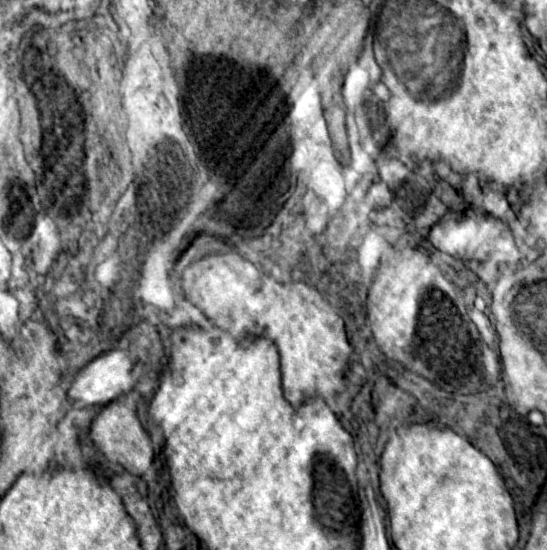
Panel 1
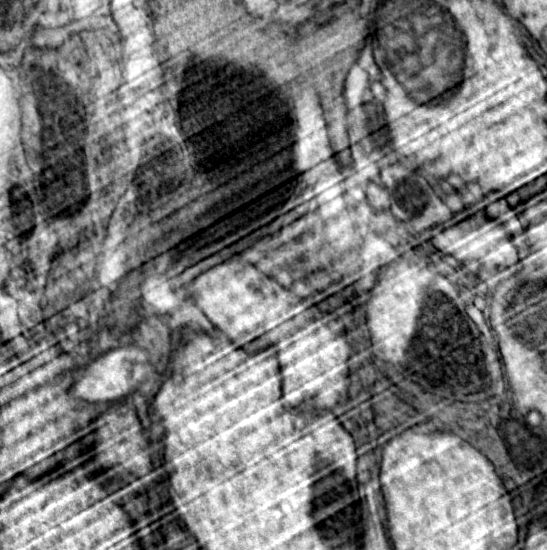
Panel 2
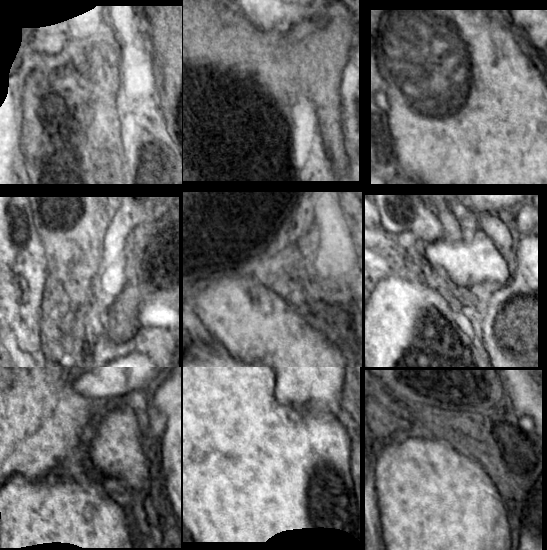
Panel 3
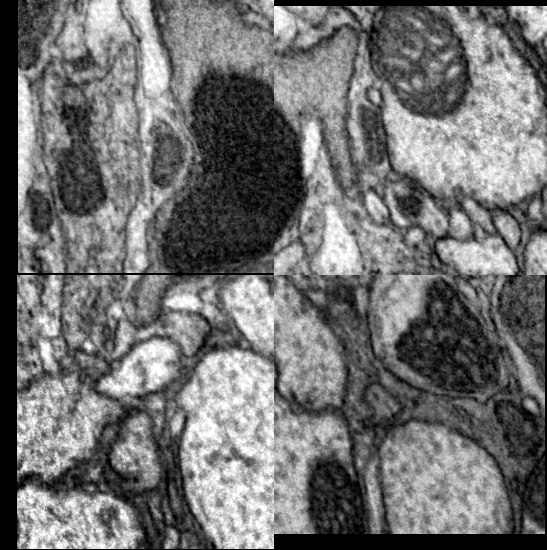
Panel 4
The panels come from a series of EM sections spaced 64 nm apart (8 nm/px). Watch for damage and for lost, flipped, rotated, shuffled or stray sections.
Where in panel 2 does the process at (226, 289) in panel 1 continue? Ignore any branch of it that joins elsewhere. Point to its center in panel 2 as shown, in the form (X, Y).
(254, 311)

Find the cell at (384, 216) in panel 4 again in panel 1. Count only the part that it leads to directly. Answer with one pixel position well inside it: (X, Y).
(381, 194)

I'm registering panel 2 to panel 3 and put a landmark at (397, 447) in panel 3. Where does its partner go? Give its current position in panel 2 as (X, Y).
(403, 444)

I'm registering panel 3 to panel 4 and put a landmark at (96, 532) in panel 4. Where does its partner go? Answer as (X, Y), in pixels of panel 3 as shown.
(79, 531)

